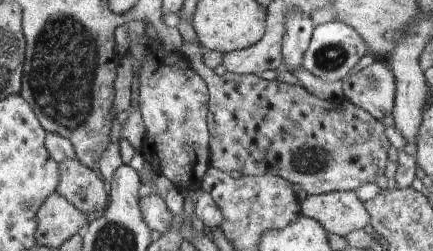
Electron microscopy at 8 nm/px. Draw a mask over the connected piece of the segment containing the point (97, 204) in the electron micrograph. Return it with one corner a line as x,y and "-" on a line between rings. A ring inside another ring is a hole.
65,158
58,165
60,182
55,192
69,199
77,210
86,215
109,208
111,200
103,188
103,178
99,173
85,166
77,158

